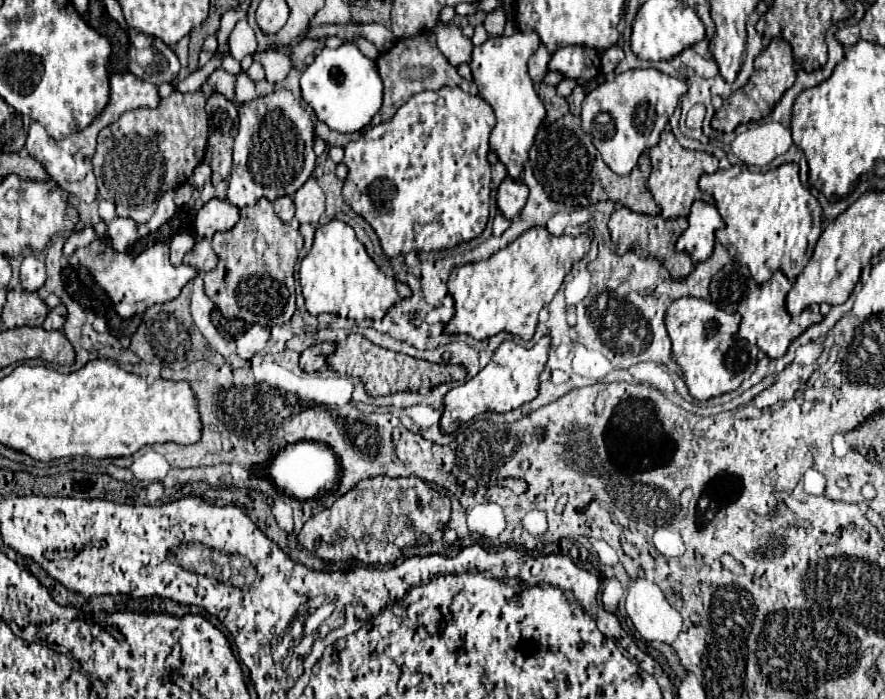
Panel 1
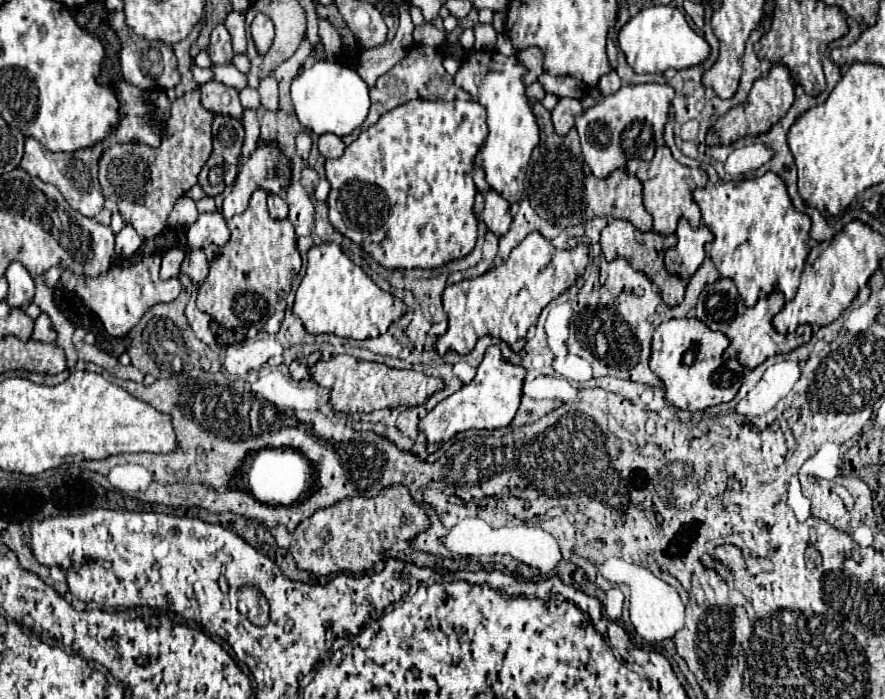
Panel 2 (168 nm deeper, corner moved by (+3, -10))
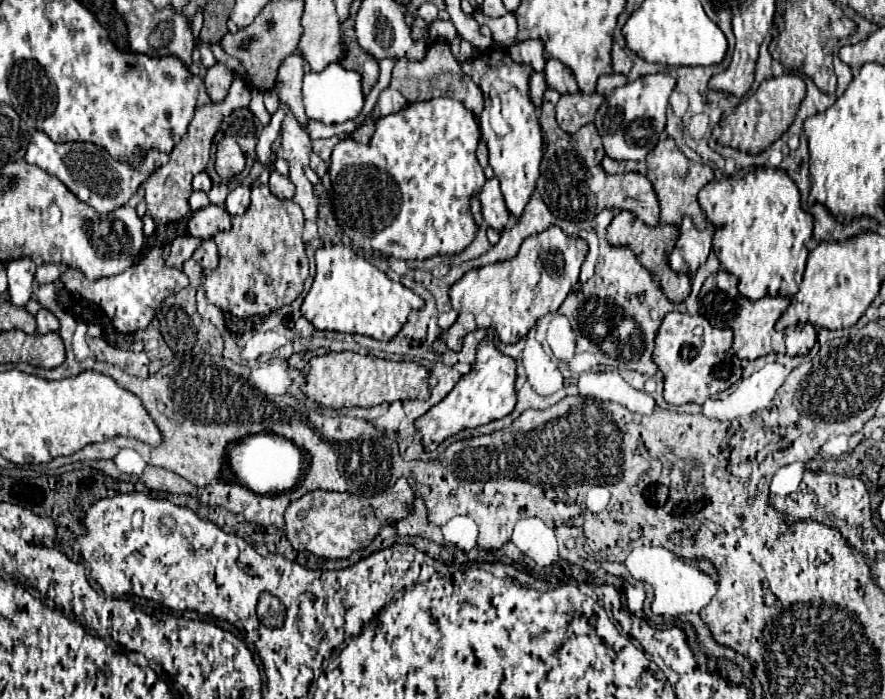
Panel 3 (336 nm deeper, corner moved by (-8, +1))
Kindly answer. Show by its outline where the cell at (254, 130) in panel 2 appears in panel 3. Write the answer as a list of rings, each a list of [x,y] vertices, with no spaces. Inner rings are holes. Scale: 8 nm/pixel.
[[[263,184],[253,188],[251,206],[243,216],[231,220],[231,230],[215,236],[219,266],[205,278],[207,302],[231,312],[237,318],[271,314],[291,304],[309,276],[309,260],[303,242],[303,214],[293,200],[281,200]]]

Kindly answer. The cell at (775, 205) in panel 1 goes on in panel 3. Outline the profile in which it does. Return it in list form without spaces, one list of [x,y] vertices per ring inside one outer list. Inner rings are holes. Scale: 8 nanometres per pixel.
[[[753,168],[745,176],[731,176],[719,182],[713,180],[701,188],[699,204],[707,220],[717,228],[713,236],[713,252],[719,258],[721,268],[739,278],[739,292],[745,298],[759,300],[771,294],[791,298],[799,290],[809,254],[807,242],[811,240],[813,218],[801,210],[799,190],[781,168]]]

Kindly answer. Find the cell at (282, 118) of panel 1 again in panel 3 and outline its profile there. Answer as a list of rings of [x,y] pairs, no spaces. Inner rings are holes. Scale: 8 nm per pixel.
[[[237,186],[225,200],[225,208],[231,216],[241,216],[247,212],[249,208],[249,194],[251,188],[249,186]]]

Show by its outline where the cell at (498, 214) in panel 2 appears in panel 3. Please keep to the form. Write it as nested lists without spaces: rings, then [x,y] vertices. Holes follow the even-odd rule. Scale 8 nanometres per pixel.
[[[491,178],[483,184],[483,188],[479,192],[479,200],[481,200],[483,218],[489,224],[489,228],[501,232],[509,220],[509,212],[505,208],[505,200],[503,200],[503,194],[499,190],[497,178]]]

